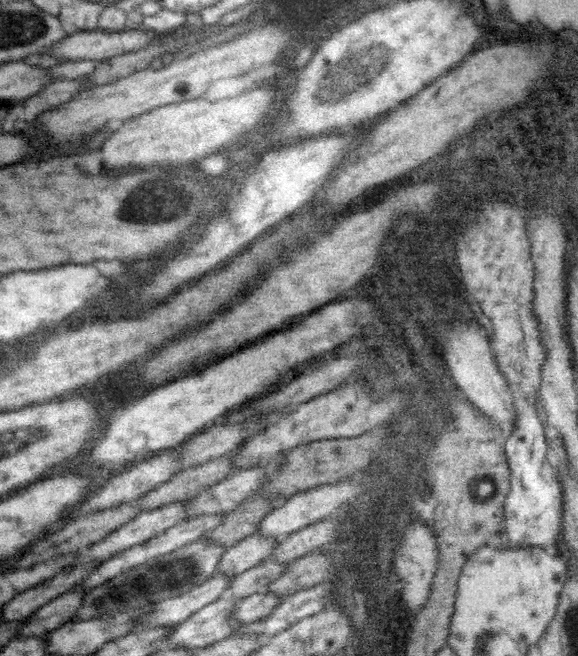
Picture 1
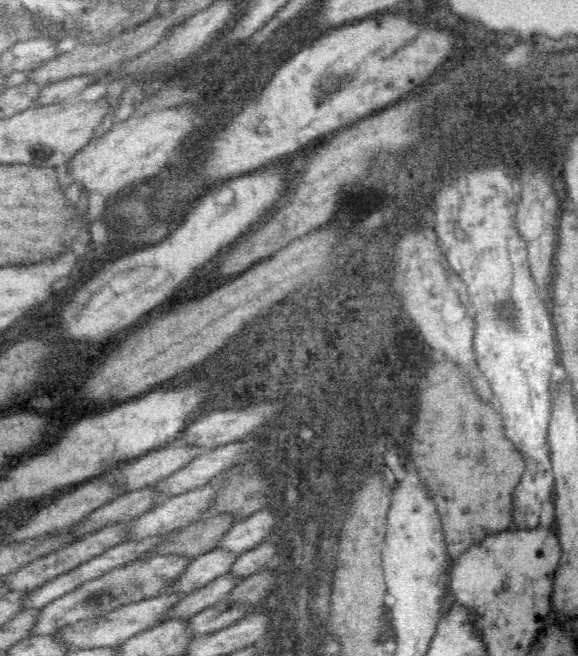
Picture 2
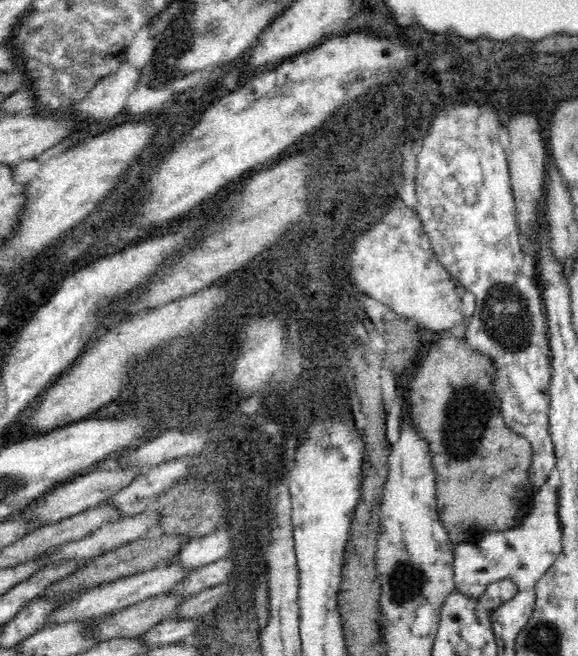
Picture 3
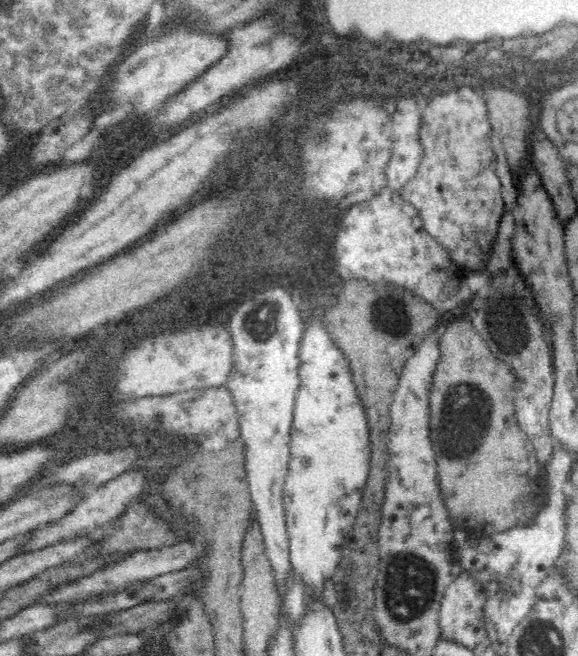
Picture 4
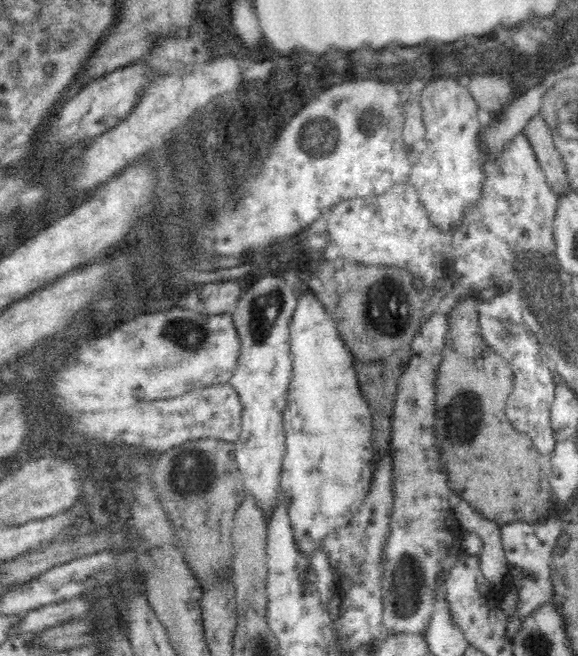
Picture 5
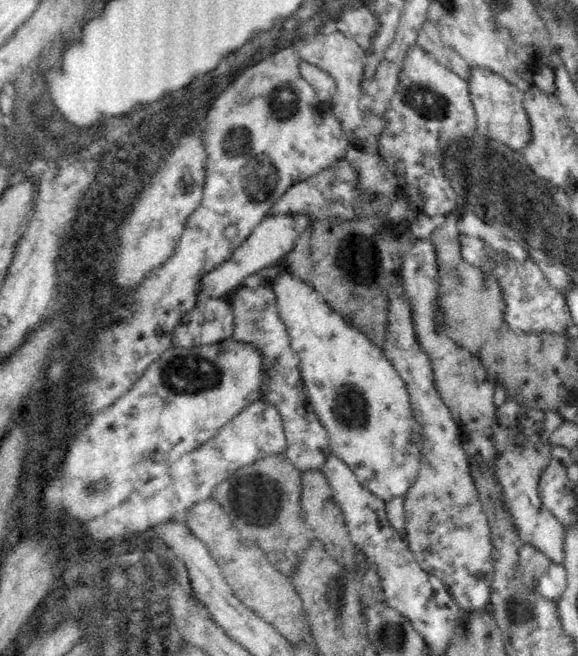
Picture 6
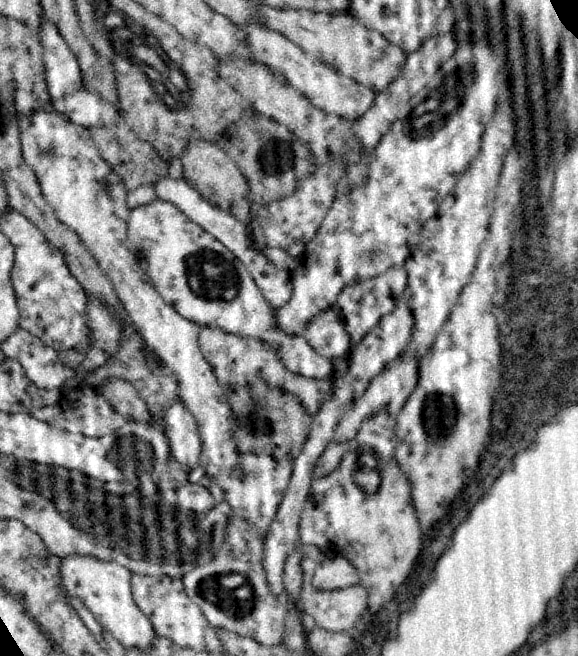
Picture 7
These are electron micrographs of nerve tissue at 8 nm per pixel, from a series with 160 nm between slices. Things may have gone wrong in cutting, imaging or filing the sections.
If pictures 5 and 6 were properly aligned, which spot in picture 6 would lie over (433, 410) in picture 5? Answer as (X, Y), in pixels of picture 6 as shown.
(454, 345)

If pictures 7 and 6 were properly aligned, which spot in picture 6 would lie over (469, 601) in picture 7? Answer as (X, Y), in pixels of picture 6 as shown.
(196, 14)

